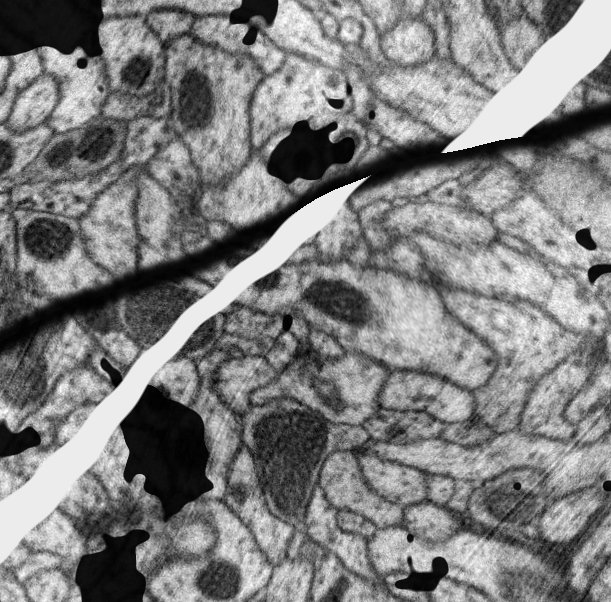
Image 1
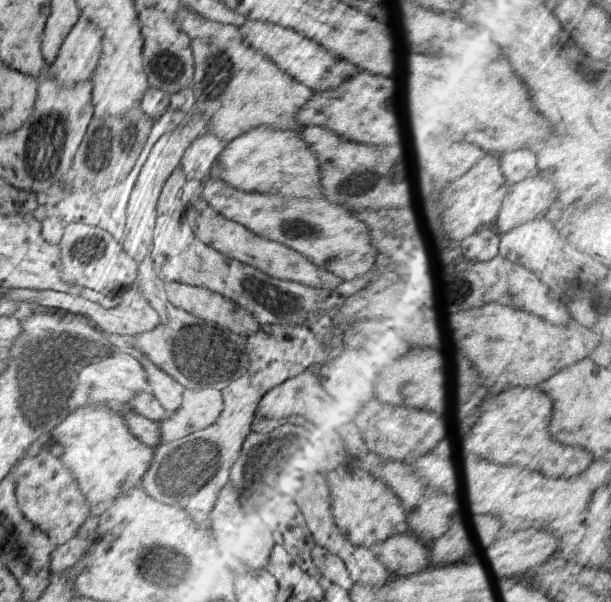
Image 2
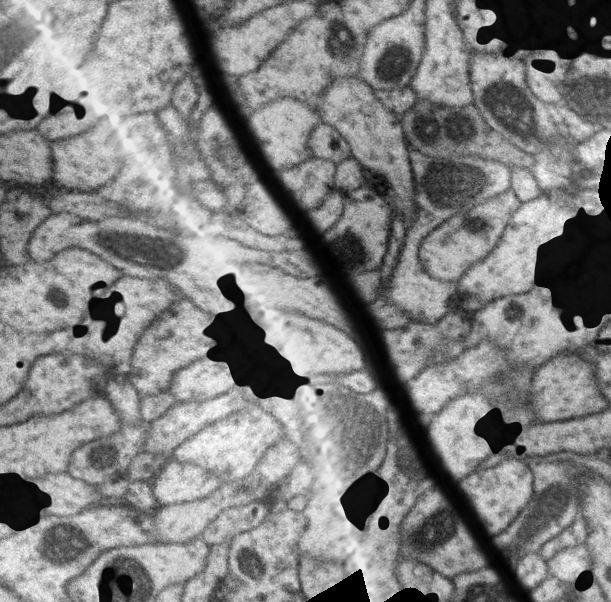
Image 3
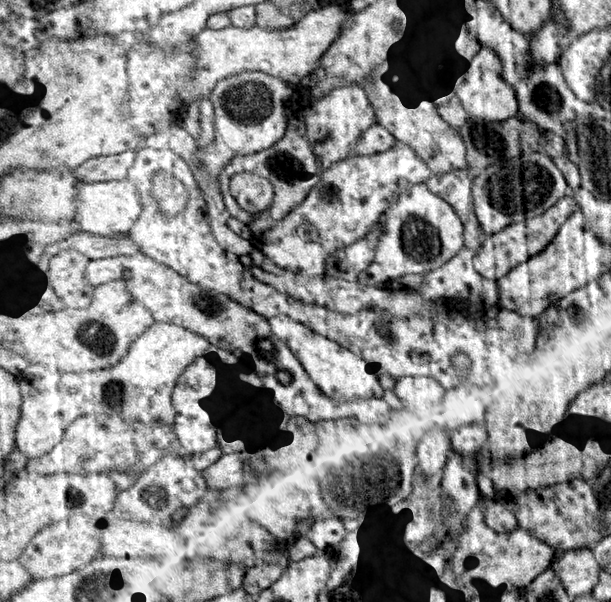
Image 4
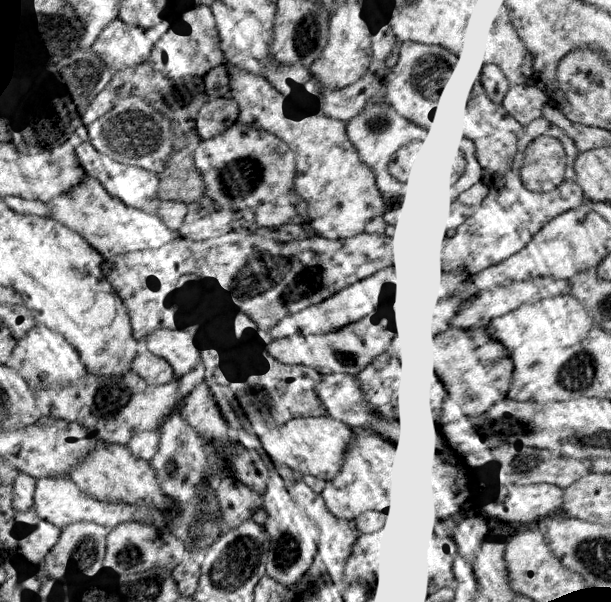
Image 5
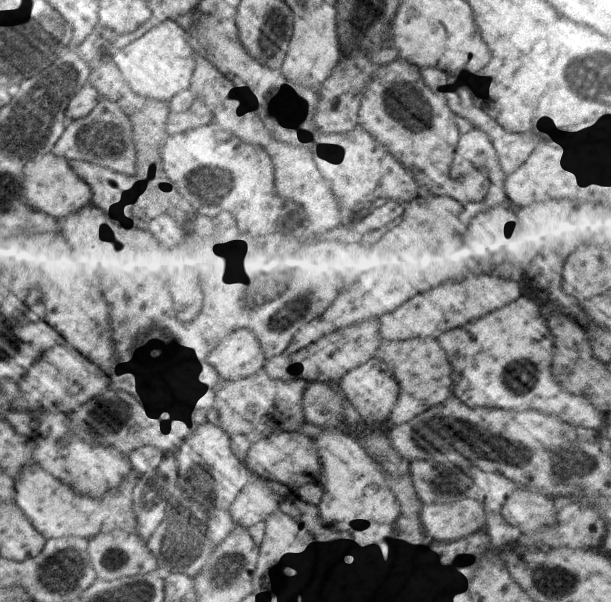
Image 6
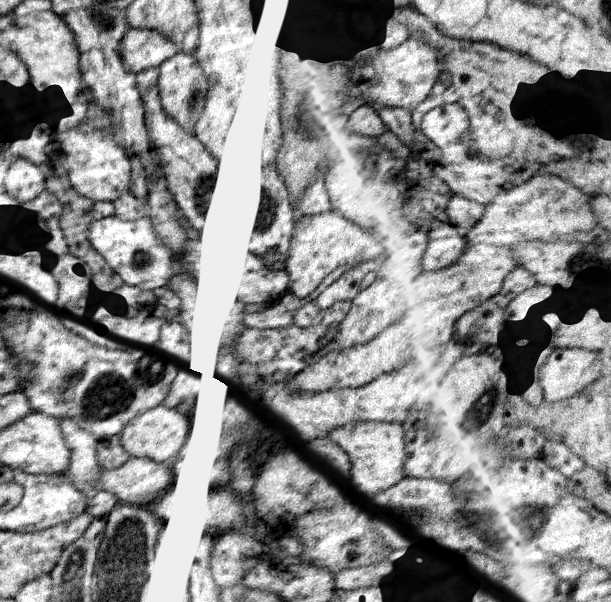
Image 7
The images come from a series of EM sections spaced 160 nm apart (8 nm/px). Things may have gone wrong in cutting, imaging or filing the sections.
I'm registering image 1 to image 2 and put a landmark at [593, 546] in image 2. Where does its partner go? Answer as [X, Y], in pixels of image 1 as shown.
[610, 518]

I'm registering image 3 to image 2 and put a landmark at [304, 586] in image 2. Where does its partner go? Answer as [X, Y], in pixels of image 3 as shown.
[263, 546]

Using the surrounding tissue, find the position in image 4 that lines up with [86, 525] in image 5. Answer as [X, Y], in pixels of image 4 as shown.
[545, 590]

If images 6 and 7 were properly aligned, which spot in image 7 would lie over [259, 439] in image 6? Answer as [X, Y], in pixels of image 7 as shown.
[217, 492]

